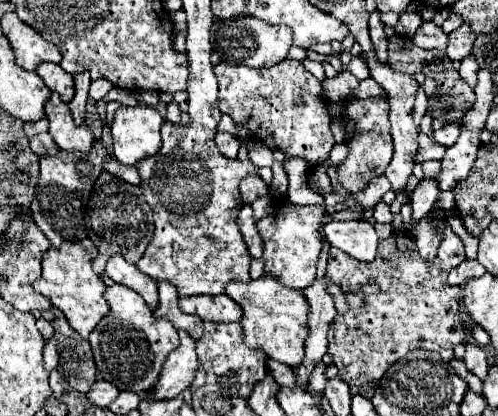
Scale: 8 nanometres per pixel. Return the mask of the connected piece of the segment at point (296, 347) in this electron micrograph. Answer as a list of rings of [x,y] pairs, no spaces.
[[[262,275],[250,281],[230,281],[226,285],[226,295],[234,299],[242,311],[242,327],[244,341],[252,349],[262,349],[270,359],[296,367],[304,359],[304,341],[310,335],[308,327],[308,311],[310,305],[302,291],[290,289],[280,283],[274,275]]]

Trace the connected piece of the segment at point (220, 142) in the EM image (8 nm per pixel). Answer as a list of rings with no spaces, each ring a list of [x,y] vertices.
[[[218,133],[216,145],[218,145],[220,153],[224,153],[226,157],[232,157],[232,159],[238,155],[238,149],[240,149],[240,141],[230,133]]]

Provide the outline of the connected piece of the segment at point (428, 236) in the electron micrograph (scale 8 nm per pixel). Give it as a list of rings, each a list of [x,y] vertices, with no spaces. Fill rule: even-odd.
[[[422,219],[420,225],[414,225],[414,229],[410,231],[412,237],[416,237],[416,245],[418,245],[418,251],[420,255],[428,261],[428,259],[434,259],[436,255],[436,249],[440,245],[440,237],[436,233],[436,229],[432,229],[430,221],[428,219]]]

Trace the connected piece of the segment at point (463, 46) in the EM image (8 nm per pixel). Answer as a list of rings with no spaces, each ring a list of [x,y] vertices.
[[[464,23],[460,25],[456,31],[452,31],[448,35],[448,47],[446,47],[446,55],[452,61],[460,61],[464,57],[468,57],[472,53],[472,41],[474,41],[474,33],[472,29]]]

